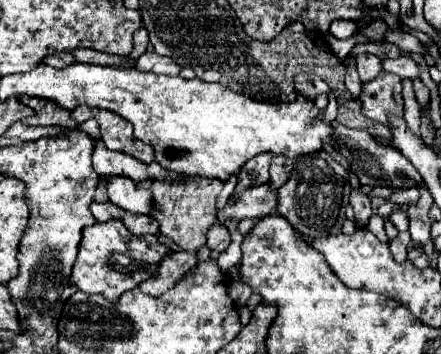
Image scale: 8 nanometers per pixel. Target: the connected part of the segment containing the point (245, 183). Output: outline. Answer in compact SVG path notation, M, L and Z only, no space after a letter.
M268 152L254 156L252 160L248 160L248 164L244 164L244 168L240 168L240 172L236 172L238 178L238 186L236 186L236 194L240 194L242 190L250 188L250 186L258 186L258 184L266 184L270 180L270 162L272 156L268 156Z

